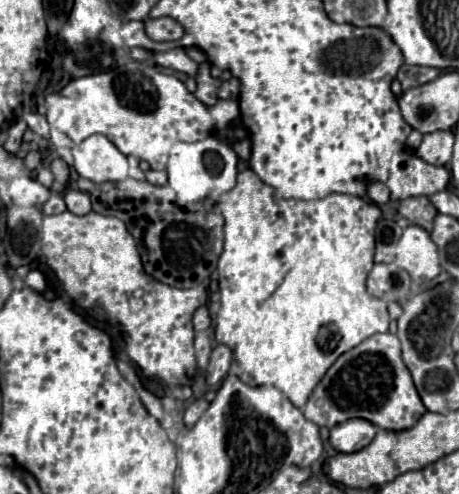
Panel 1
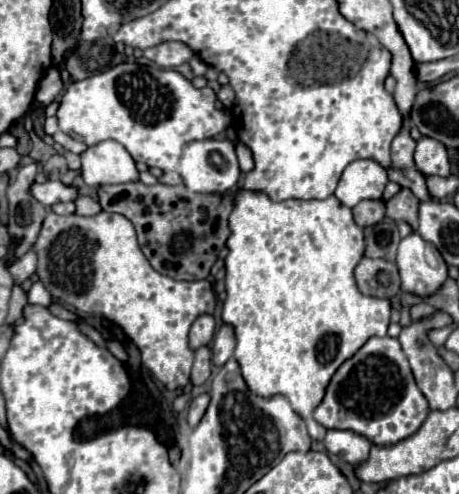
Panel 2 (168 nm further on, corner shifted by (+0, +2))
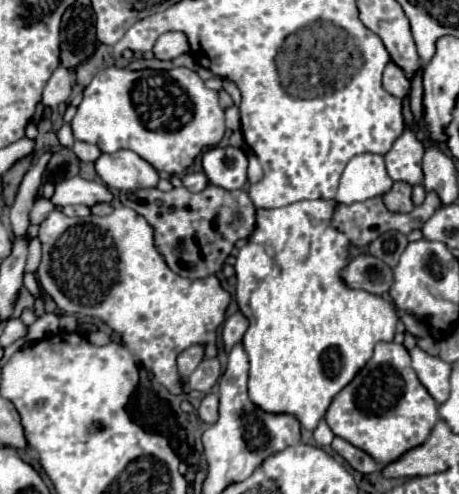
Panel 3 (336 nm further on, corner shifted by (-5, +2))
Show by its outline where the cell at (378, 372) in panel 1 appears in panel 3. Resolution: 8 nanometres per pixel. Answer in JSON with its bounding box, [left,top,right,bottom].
[326,342,438,466]

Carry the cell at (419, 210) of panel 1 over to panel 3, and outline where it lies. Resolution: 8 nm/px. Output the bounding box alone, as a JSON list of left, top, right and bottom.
[382,182,414,212]

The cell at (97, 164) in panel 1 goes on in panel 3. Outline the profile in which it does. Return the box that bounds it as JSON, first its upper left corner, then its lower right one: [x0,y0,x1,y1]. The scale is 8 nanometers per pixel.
[96,150,158,190]

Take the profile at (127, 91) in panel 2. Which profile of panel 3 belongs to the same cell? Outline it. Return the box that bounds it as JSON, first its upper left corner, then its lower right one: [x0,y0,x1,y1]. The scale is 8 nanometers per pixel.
[72,68,226,174]

